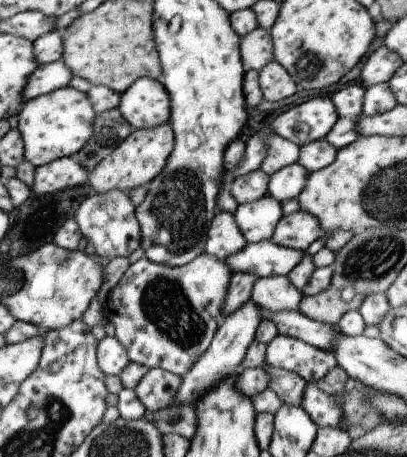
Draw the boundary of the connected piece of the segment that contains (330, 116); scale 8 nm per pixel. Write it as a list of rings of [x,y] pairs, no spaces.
[[[311,98],[276,116],[271,128],[274,134],[299,148],[313,140],[323,139],[338,118],[330,98]]]

